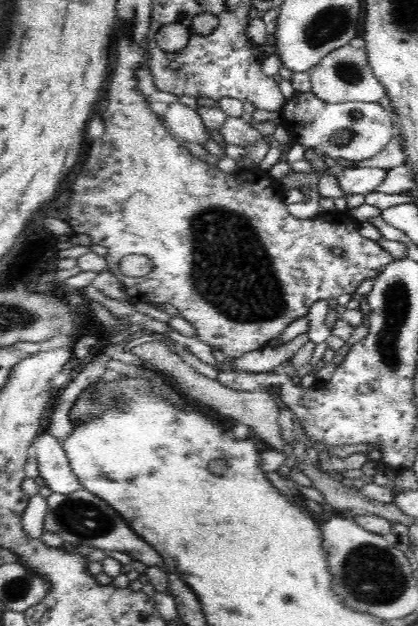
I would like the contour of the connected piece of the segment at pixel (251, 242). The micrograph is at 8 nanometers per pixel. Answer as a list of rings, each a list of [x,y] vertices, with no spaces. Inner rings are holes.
[[[121,24],[115,32],[116,59],[112,57],[112,66],[105,93],[109,100],[106,101],[107,110],[102,114],[105,124],[104,133],[91,141],[91,148],[87,162],[71,186],[71,198],[65,210],[49,210],[49,216],[63,218],[73,228],[73,234],[85,234],[92,238],[92,244],[100,244],[107,248],[107,264],[113,273],[124,285],[125,292],[129,295],[132,303],[149,302],[153,304],[173,304],[179,315],[190,322],[196,329],[197,339],[211,346],[212,349],[220,348],[223,354],[237,358],[245,352],[262,349],[266,344],[273,343],[275,339],[298,318],[308,315],[308,310],[317,300],[329,300],[340,297],[342,294],[355,294],[357,287],[365,278],[374,278],[389,264],[393,257],[389,250],[379,246],[377,241],[363,239],[359,233],[359,223],[347,211],[333,211],[332,217],[322,218],[315,216],[312,219],[299,219],[287,211],[287,203],[283,200],[283,190],[277,181],[270,177],[268,171],[252,168],[242,168],[237,173],[222,172],[217,168],[210,167],[205,160],[197,159],[191,152],[182,146],[172,132],[166,128],[161,116],[157,115],[149,107],[147,97],[139,91],[137,87],[137,75],[135,72],[146,63],[146,51],[144,47],[139,47],[139,43],[131,39],[129,29],[120,29],[128,25]],[[332,248],[342,248],[342,257],[337,257],[331,251]],[[127,254],[144,254],[153,261],[152,271],[141,277],[131,277],[123,274],[119,269],[121,258]]]

